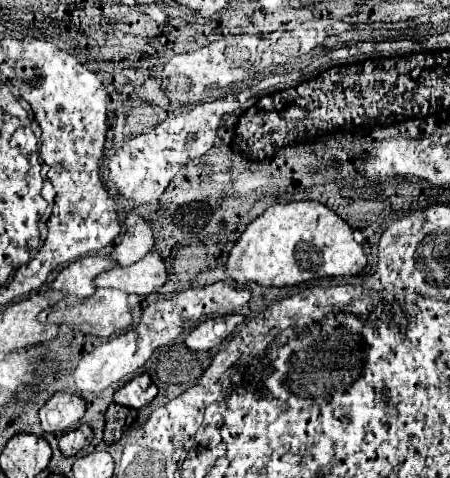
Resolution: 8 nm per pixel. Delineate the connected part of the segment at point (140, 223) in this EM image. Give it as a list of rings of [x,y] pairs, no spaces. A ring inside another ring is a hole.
[[[132,214],[126,220],[126,232],[122,234],[122,240],[112,250],[112,258],[120,266],[130,266],[138,262],[142,256],[146,256],[152,250],[152,246],[154,246],[152,226],[144,218]]]

